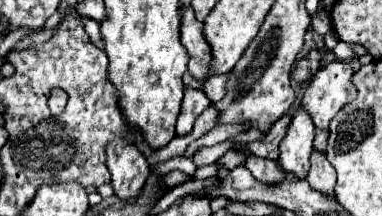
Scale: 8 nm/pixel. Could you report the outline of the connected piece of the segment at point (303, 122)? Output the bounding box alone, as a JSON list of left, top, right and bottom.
[279,104,315,180]

